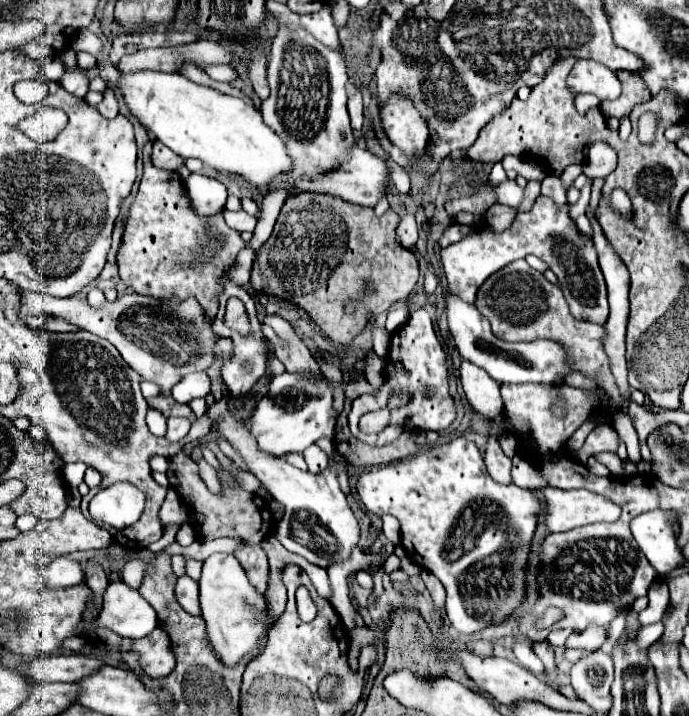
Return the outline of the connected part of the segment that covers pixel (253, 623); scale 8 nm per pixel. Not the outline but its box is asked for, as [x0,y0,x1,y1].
[200,553,272,667]

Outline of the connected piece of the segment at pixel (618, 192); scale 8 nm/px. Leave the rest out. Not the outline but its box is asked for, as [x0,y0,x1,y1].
[612,189,630,217]

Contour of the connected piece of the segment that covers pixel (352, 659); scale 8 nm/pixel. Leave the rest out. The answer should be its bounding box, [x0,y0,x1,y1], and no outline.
[348,627,376,671]

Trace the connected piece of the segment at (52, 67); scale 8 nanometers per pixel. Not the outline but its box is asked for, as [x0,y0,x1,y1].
[40,55,66,81]

